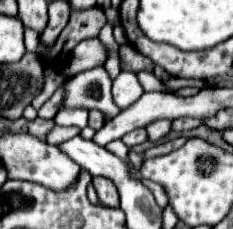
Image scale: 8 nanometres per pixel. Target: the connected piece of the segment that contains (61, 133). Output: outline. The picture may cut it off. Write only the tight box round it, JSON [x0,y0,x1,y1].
[47,127,79,145]

